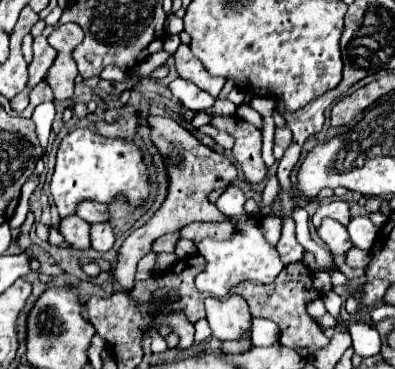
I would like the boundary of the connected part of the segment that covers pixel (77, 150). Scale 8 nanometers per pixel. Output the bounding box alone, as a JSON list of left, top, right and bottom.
[51,128,149,218]

